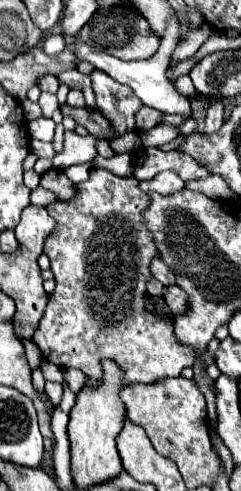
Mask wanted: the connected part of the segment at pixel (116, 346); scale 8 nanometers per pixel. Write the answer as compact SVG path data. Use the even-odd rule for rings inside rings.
M97 167L97 169L91 169L89 181L77 185L77 195L75 195L75 199L71 199L71 201L56 200L47 205L49 215L57 221L53 233L45 239L45 253L47 253L49 259L51 259L51 271L53 271L53 275L55 275L57 287L55 287L55 291L49 295L49 303L47 303L45 315L43 315L39 327L37 327L35 335L33 335L33 341L37 343L37 347L41 349L43 357L45 357L49 363L53 363L53 365L57 365L57 367L75 367L75 369L81 369L83 373L87 373L89 379L93 379L93 381L97 379L97 381L99 381L99 379L101 379L101 359L109 357L109 359L113 359L117 365L123 367L123 371L125 371L125 383L153 383L153 381L165 379L165 377L179 377L181 371L183 371L185 367L191 367L191 365L193 365L193 361L195 361L197 355L195 355L193 349L183 347L183 345L179 345L179 343L175 341L173 323L171 323L171 321L165 323L165 319L153 317L153 315L147 313L145 307L143 307L143 297L147 295L145 285L147 285L147 281L151 279L149 263L151 263L151 259L157 255L157 249L155 249L155 245L153 245L153 237L151 237L151 233L145 229L145 223L143 223L143 219L141 219L141 213L143 213L143 209L147 207L147 203L149 203L147 193L143 193L143 191L137 187L137 179L135 179L135 177L121 179L121 177L115 177L113 173L109 173L107 169Z

